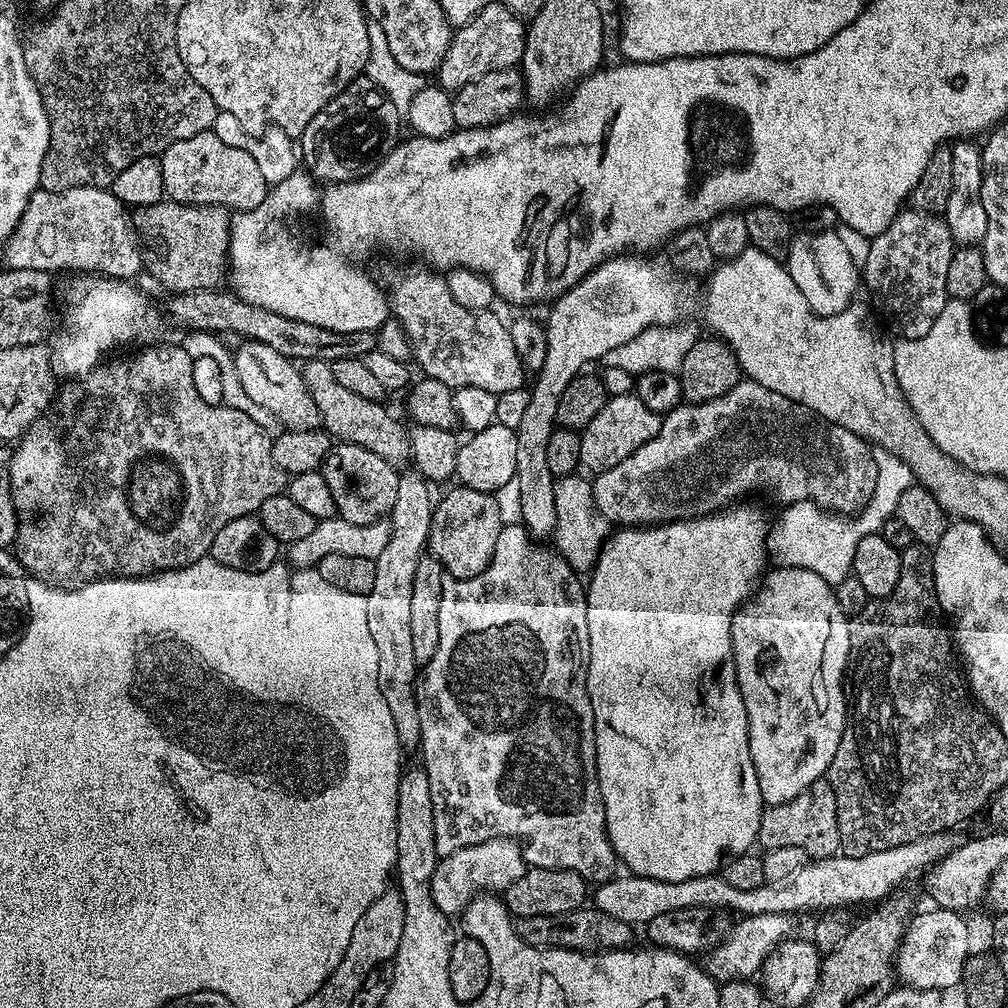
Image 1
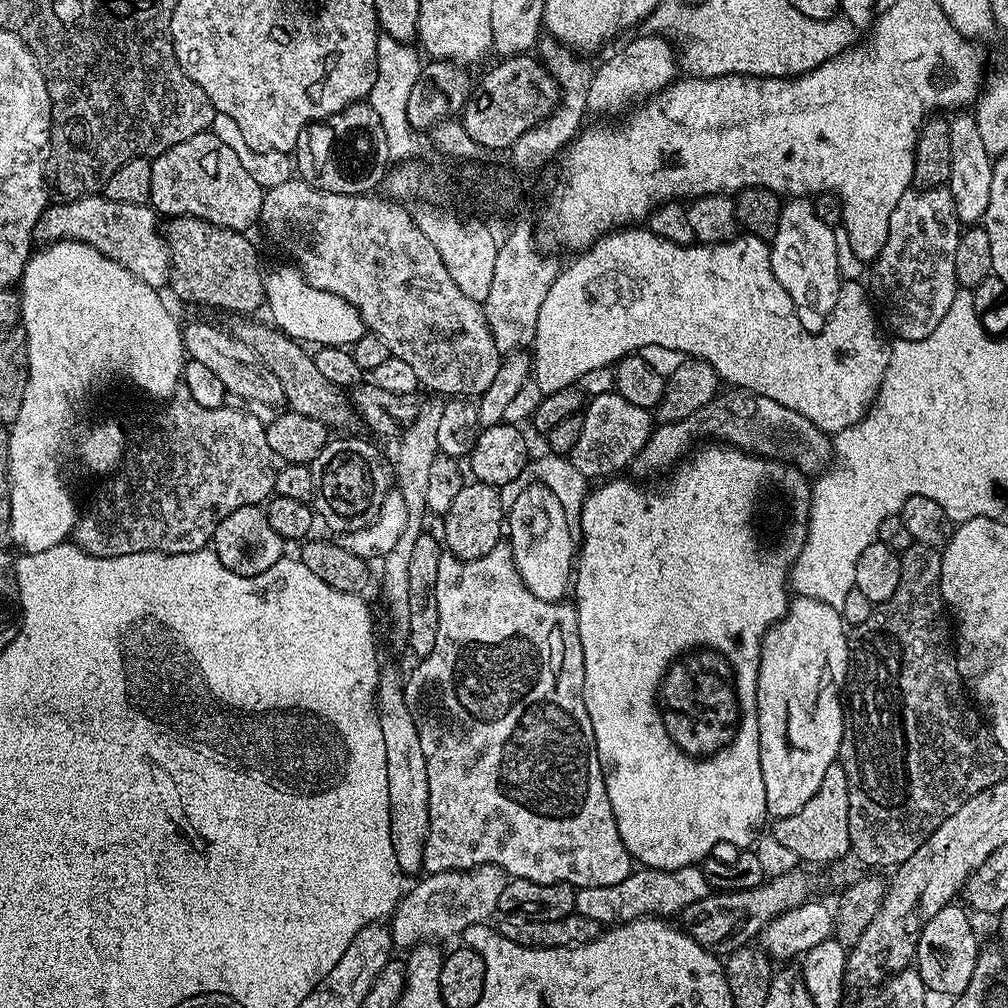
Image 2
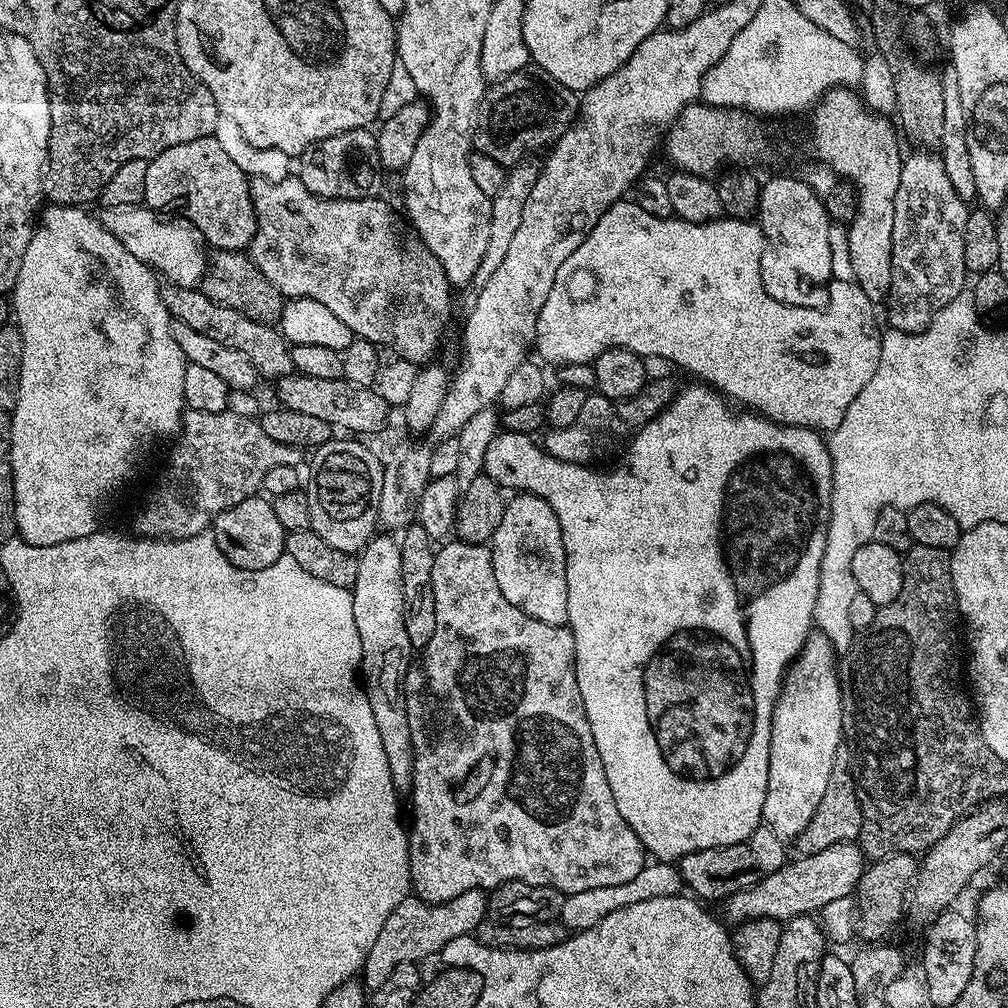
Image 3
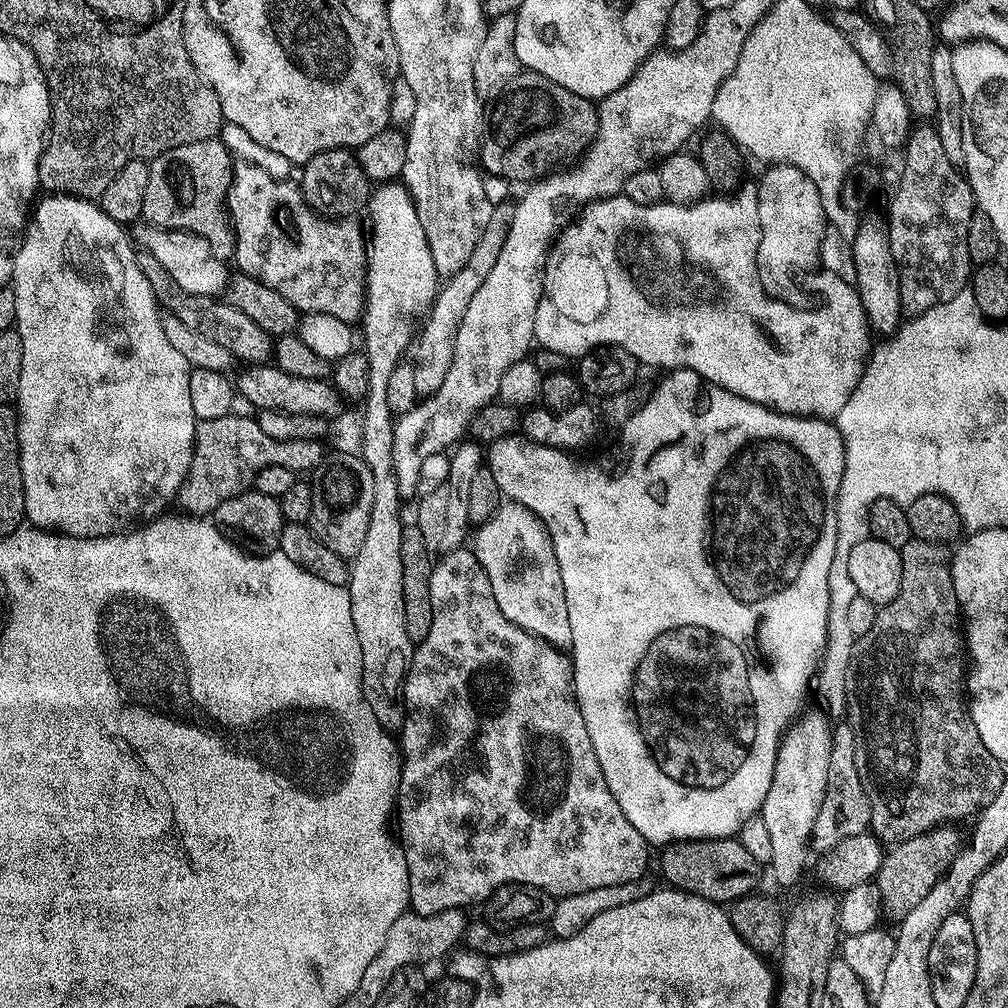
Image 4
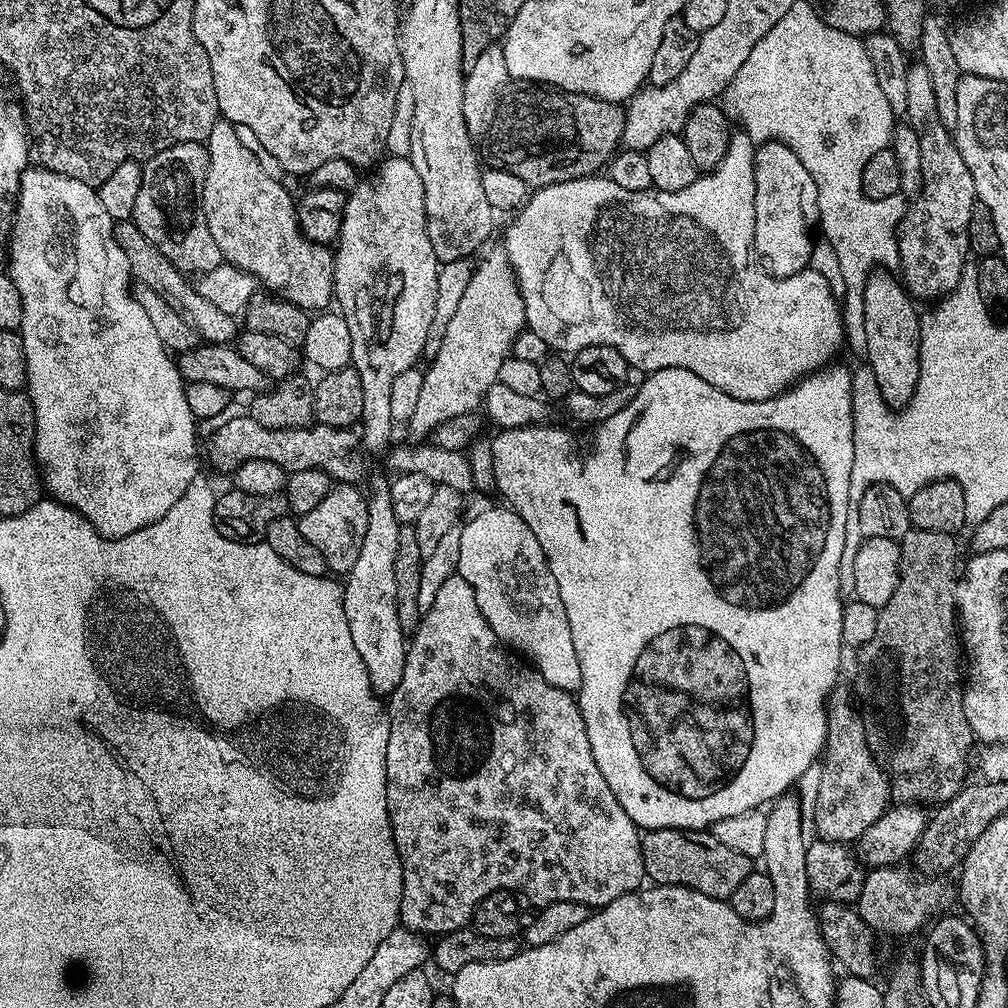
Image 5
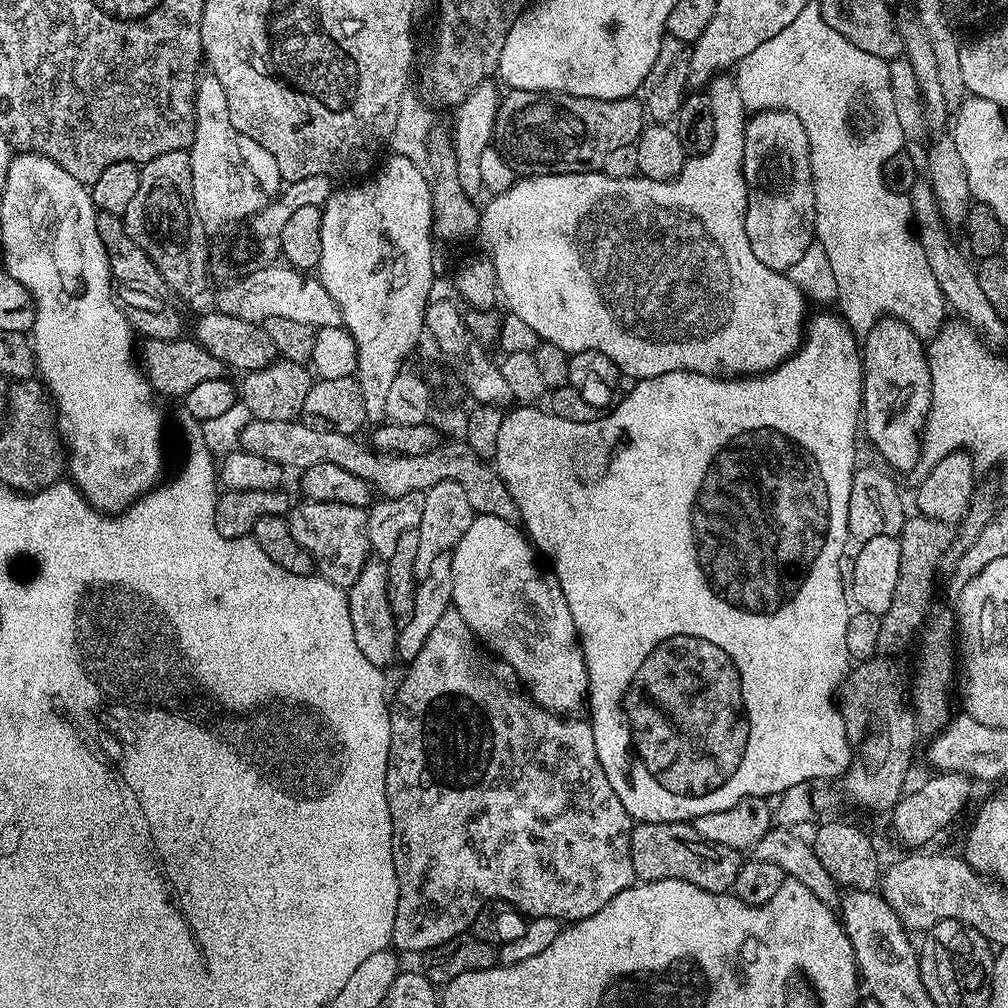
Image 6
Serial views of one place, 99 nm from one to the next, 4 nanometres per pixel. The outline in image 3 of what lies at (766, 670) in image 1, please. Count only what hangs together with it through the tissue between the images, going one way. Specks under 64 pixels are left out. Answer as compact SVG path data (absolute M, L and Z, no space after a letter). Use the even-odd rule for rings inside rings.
M819 630L813 631L805 640L804 645L800 648L800 653L796 655L795 660L788 665L787 672L784 673L784 679L780 685L780 696L776 704L772 707L772 729L770 730L770 766L768 767L768 793L764 803L763 823L767 824L778 838L785 842L795 841L796 835L802 831L814 818L814 810L818 810L818 802L822 802L822 794L826 794L826 782L830 782L830 770L836 761L836 752L842 747L842 733L844 730L844 703L840 701L840 682L841 677L838 675L838 656L832 650L832 643Z

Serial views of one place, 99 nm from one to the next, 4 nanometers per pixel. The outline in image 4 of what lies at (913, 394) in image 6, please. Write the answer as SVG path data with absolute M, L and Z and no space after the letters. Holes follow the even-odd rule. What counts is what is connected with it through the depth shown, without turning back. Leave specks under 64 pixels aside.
M864 228L851 241L854 270L856 271L856 293L860 296L862 310L868 319L869 329L873 333L881 332L881 337L888 338L902 324L900 307L900 271L894 254L890 250L887 231L880 228Z

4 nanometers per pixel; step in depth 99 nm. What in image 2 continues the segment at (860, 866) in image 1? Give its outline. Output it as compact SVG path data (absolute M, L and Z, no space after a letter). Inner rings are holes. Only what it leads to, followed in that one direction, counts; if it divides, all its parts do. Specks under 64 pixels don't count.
M691 864L678 870L637 867L614 886L590 886L576 889L576 912L602 926L615 926L643 916L675 917L686 906L694 906L710 895L703 867Z

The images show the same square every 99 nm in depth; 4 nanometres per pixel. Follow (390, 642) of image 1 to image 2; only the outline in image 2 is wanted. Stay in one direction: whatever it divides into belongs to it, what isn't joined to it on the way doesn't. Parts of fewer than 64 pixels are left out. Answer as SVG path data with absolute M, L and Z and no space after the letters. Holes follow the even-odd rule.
M428 398L420 406L420 413L414 423L399 433L400 453L394 460L394 484L406 501L406 514L408 515L408 525L406 530L402 530L402 538L394 545L394 550L390 554L382 557L384 569L378 572L378 584L384 591L384 604L388 607L388 616L392 619L392 624L396 627L396 632L400 638L408 635L408 619L410 618L410 558L414 551L414 542L422 535L420 519L429 515L426 493L430 487L430 470L434 466L436 457L440 452L438 446L438 422L442 422L442 410L445 401L440 398Z

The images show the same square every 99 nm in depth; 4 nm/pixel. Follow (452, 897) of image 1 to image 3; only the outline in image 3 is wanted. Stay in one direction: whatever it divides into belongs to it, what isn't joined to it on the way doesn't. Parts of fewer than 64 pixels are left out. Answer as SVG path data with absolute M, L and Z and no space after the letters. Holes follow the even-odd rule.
M481 889L466 890L458 898L450 898L445 904L427 904L424 900L409 894L405 900L398 902L386 918L386 926L378 934L378 942L370 946L370 954L362 969L362 983L365 989L374 990L390 978L390 970L396 964L416 964L435 952L445 951L450 938L471 936L476 928L488 916L488 898Z

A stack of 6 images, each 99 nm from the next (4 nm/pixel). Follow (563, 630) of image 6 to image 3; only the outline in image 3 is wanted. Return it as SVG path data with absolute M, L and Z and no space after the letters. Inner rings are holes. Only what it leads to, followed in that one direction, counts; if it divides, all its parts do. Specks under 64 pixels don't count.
M522 492L512 497L504 505L502 522L494 530L490 541L494 576L498 578L498 590L514 606L522 609L527 616L538 622L558 624L568 623L566 606L566 550L562 526L541 496L532 492Z

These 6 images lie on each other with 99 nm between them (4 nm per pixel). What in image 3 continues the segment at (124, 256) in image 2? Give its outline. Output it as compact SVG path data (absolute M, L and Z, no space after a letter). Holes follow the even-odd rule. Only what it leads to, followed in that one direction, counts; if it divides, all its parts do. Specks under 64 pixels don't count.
M135 204L118 208L104 208L98 219L110 234L148 265L153 273L159 274L167 283L183 288L194 288L204 279L209 257L204 256L206 241L200 231L189 220L183 218L161 218L147 206Z

